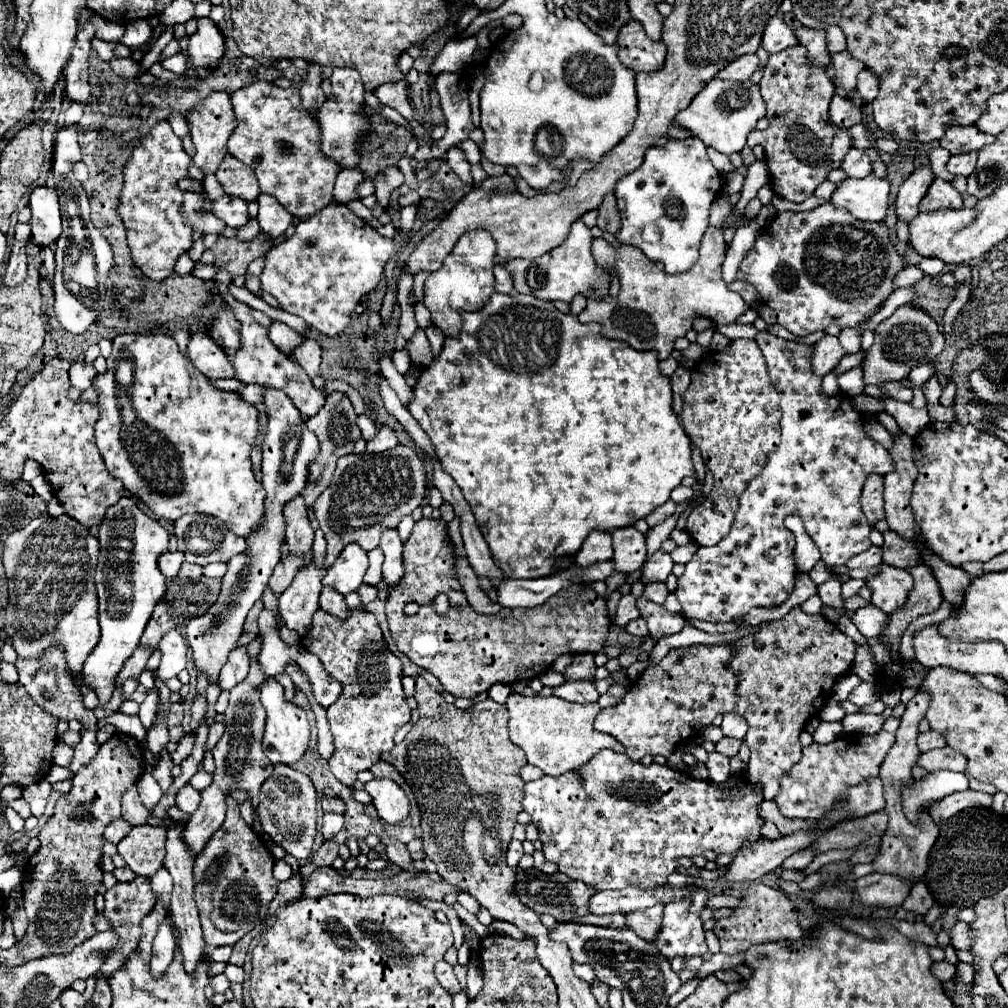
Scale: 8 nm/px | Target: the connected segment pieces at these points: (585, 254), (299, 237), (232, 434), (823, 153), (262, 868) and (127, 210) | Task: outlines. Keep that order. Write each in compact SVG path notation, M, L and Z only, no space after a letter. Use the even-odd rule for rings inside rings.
M574 221L566 241L556 249L552 249L550 253L538 259L516 259L504 263L504 267L512 275L514 291L528 293L544 301L556 301L556 299L572 301L576 293L588 293L592 287L592 293L604 297L608 293L608 287L602 287L602 277L598 275L598 267L590 253L590 241L592 241L590 229L582 221Z
M332 203L320 213L312 215L308 221L300 221L294 237L272 245L264 253L264 271L262 271L262 289L278 299L280 307L292 315L302 317L310 327L318 329L322 335L336 337L350 325L350 315L354 313L360 299L370 293L384 273L384 265L394 253L394 239L382 237L372 225L356 217L346 209L346 205Z
M122 333L112 339L112 355L108 357L108 371L96 375L92 387L98 393L100 419L96 423L96 443L108 471L118 477L124 487L142 499L146 507L158 519L176 521L182 515L204 513L218 517L224 525L240 535L248 537L252 529L258 527L264 513L264 487L254 479L250 451L258 435L258 409L244 401L236 391L222 391L212 385L210 379L198 373L192 361L180 353L176 341L168 335L142 335L142 333ZM128 359L134 361L134 381L128 387L136 419L146 427L124 427L120 405L118 405L118 383L116 383L116 363Z
M794 45L768 59L760 89L766 101L766 117L770 125L766 131L752 131L748 135L748 145L764 147L774 193L788 201L802 203L820 183L826 181L830 169L840 167L850 149L848 131L832 125L828 119L834 85L824 69L808 65L806 49Z
M226 795L226 819L222 827L210 837L208 845L198 853L194 861L194 881L196 891L194 899L200 911L204 941L210 947L234 945L246 933L250 933L268 913L268 903L274 899L278 881L272 875L272 867L276 863L266 841L242 819L238 811L238 801ZM218 857L228 857L218 863L214 877L206 879L210 873L210 865Z
M158 123L132 151L124 167L124 191L120 195L120 217L128 231L128 245L134 263L150 279L166 279L174 271L176 259L192 247L192 229L182 221L178 209L182 191L178 179L188 175L190 155L182 147L182 139L174 135L170 123Z

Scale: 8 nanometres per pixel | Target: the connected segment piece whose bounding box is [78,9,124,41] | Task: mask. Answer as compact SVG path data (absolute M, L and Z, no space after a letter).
M80 9L78 13L78 19L80 19L80 25L84 23L92 23L92 27L96 29L96 37L102 39L102 41L120 41L122 35L124 35L124 27L120 23L112 23L108 19L102 19L100 15L92 15L88 17L88 9Z

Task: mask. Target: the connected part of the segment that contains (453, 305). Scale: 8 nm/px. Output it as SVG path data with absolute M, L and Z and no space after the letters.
M484 229L480 231L470 231L466 235L462 235L458 239L458 243L454 245L452 253L444 259L444 265L430 273L430 277L426 279L424 285L424 305L428 307L428 311L432 313L432 325L438 327L446 337L458 337L460 329L462 329L462 311L476 311L482 309L488 303L488 297L496 291L496 279L494 279L494 267L496 263L492 261L492 257L496 257L496 243L492 241L490 233L484 233Z

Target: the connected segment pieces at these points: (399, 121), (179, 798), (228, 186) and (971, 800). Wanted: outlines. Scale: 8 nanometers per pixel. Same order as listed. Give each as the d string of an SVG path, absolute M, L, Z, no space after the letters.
M382 105L380 114L388 120L392 121L393 123L397 125L402 125L403 127L406 127L408 131L413 132L410 123L406 119L404 119L404 117L402 117L402 115L400 115L400 113L398 113L396 110L388 106Z
M186 783L178 793L176 793L176 805L186 811L186 813L194 813L196 807L200 803L200 793L190 785Z
M230 153L224 155L224 161L216 171L216 177L228 195L242 197L246 201L254 201L260 195L258 181L252 169L248 169L248 165L244 165L240 159L232 157Z
M966 789L966 791L960 791L960 793L952 793L940 801L936 801L932 807L930 807L930 815L934 819L934 823L940 825L940 821L946 821L950 819L952 815L960 813L962 809L966 807L990 807L992 805L992 795L988 793L982 793L982 791L972 791L972 789Z

